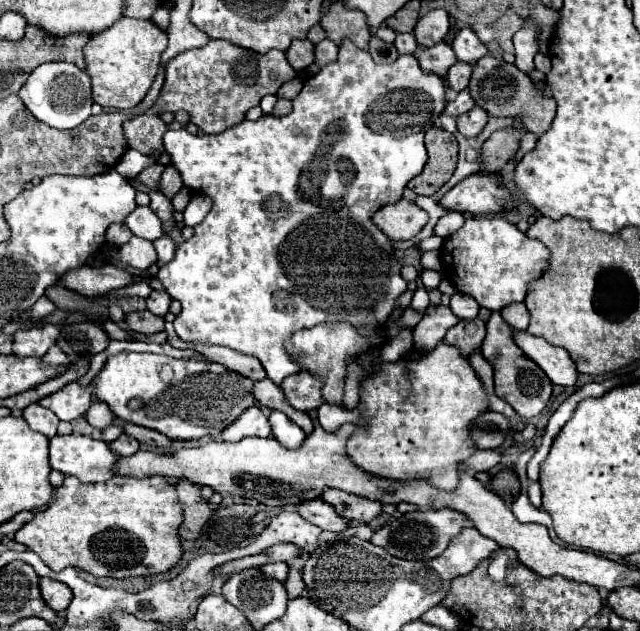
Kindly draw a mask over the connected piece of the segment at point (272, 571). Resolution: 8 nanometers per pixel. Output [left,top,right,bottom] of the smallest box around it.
[260,562,288,582]

